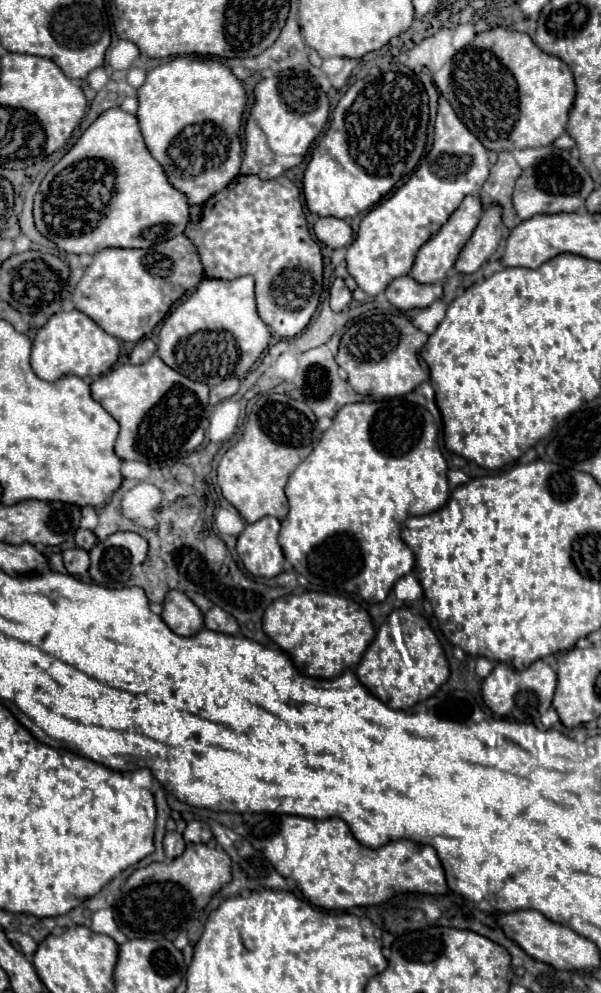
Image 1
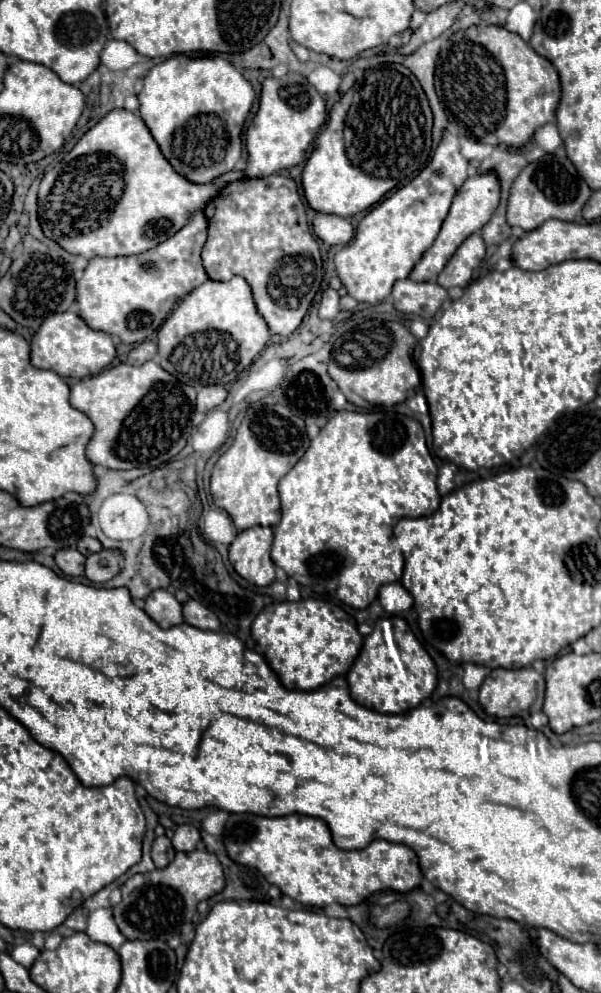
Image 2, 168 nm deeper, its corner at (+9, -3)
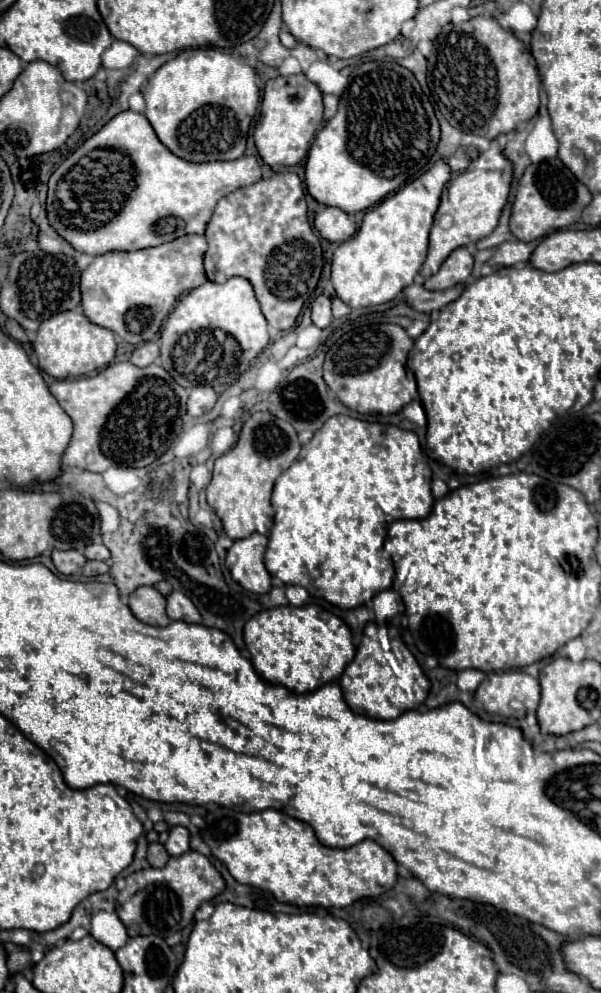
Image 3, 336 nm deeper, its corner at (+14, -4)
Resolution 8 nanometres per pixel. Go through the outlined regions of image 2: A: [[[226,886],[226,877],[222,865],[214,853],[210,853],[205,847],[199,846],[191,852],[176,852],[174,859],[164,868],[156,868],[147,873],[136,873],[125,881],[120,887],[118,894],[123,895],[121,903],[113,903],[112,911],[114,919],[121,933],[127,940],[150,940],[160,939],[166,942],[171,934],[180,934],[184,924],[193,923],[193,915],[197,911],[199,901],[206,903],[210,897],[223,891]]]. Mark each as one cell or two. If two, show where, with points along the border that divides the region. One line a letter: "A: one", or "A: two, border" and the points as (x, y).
A: one

